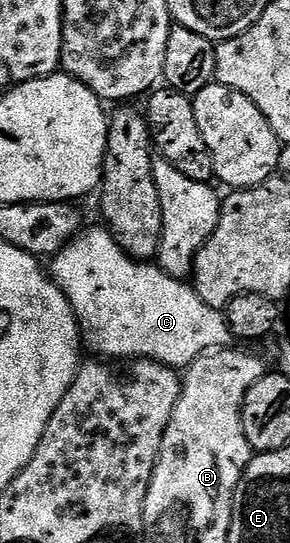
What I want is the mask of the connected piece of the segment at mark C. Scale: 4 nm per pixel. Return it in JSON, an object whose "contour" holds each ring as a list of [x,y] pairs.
{"contour":[[[88,227],[73,237],[53,257],[49,264],[49,275],[70,302],[79,323],[82,343],[99,358],[127,356],[160,360],[176,370],[186,369],[197,357],[220,348],[230,348],[236,343],[235,335],[229,330],[227,317],[213,306],[205,306],[187,280],[173,278],[155,262],[135,260],[117,243],[106,227]]]}

